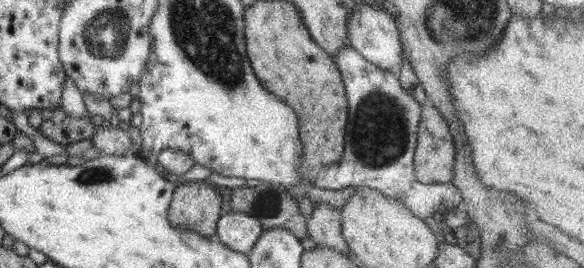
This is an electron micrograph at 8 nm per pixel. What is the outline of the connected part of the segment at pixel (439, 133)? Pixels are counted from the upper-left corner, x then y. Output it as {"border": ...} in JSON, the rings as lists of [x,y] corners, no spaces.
{"border":[[[433,106],[421,107],[416,131],[414,176],[426,185],[445,184],[454,176],[454,140],[448,124]]]}

